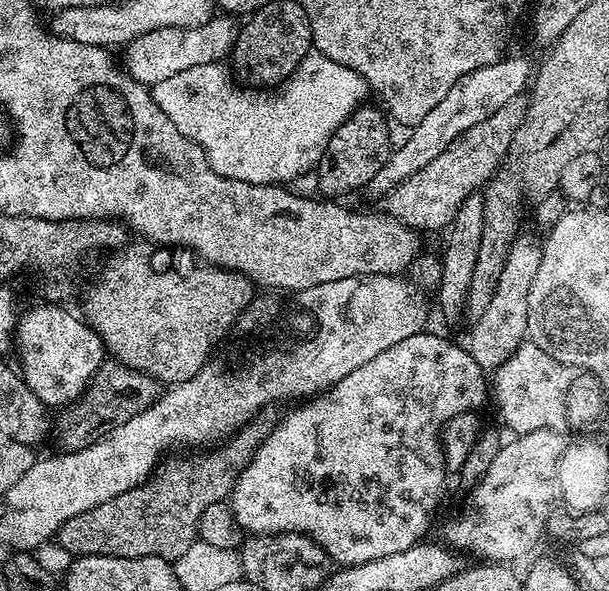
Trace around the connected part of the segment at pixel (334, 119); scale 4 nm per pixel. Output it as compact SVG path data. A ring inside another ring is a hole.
M311 52L300 60L300 64L282 83L277 92L250 92L254 94L242 94L241 90L234 86L235 79L232 77L229 69L225 70L225 65L213 62L212 64L200 64L192 68L186 68L184 72L176 72L176 76L170 76L168 80L162 80L160 84L152 88L152 102L162 109L162 114L183 134L186 138L191 138L200 149L206 153L206 158L210 161L210 166L222 178L231 178L231 183L245 184L248 186L273 186L275 184L290 184L293 178L298 178L301 174L306 174L317 167L322 159L324 148L328 140L344 124L344 120L349 114L363 105L365 94L368 94L368 87L365 81L354 70L349 70L346 66L336 64L331 58L325 58L324 55L317 52Z

